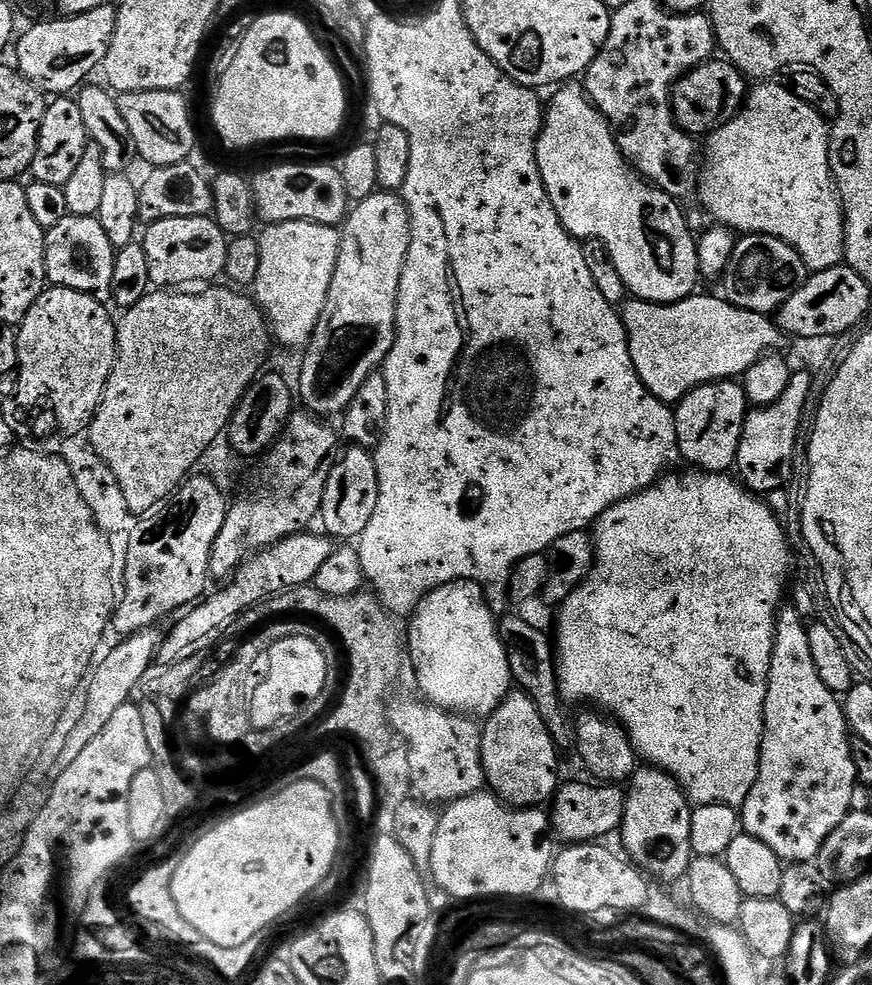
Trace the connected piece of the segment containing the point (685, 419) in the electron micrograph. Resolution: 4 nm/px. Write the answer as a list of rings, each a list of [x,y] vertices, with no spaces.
[[[714,380],[711,384],[702,384],[693,388],[683,400],[675,405],[676,441],[680,447],[680,455],[689,460],[693,469],[701,472],[727,473],[736,463],[738,446],[744,429],[744,419],[748,417],[750,405],[748,396],[744,393],[743,383],[731,380]]]

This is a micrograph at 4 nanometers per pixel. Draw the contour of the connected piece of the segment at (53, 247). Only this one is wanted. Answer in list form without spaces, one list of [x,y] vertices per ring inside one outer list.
[[[67,216],[58,226],[44,233],[47,283],[58,288],[85,292],[97,298],[111,293],[110,278],[114,278],[117,249],[113,248],[106,230],[94,216]]]

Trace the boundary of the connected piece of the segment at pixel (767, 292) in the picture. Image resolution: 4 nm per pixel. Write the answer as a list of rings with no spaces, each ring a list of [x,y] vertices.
[[[744,234],[737,239],[734,254],[730,254],[730,262],[725,267],[722,296],[742,310],[772,314],[804,285],[809,275],[804,259],[785,240],[776,236]]]

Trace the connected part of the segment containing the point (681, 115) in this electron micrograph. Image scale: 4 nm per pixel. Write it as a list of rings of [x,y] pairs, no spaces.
[[[724,58],[705,60],[697,68],[691,68],[672,87],[672,114],[677,125],[693,138],[704,138],[715,132],[723,124],[730,122],[730,118],[734,118],[744,105],[746,92],[745,89],[740,89],[744,83],[744,73]]]

